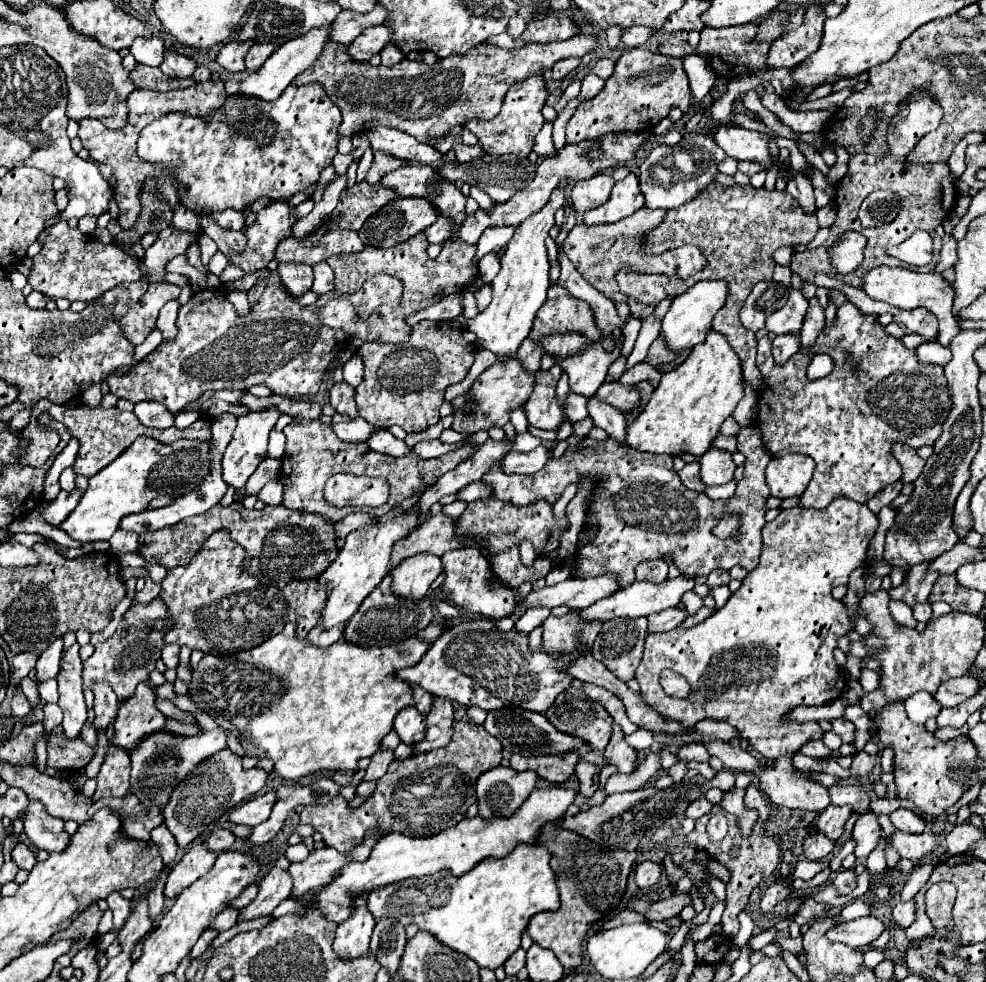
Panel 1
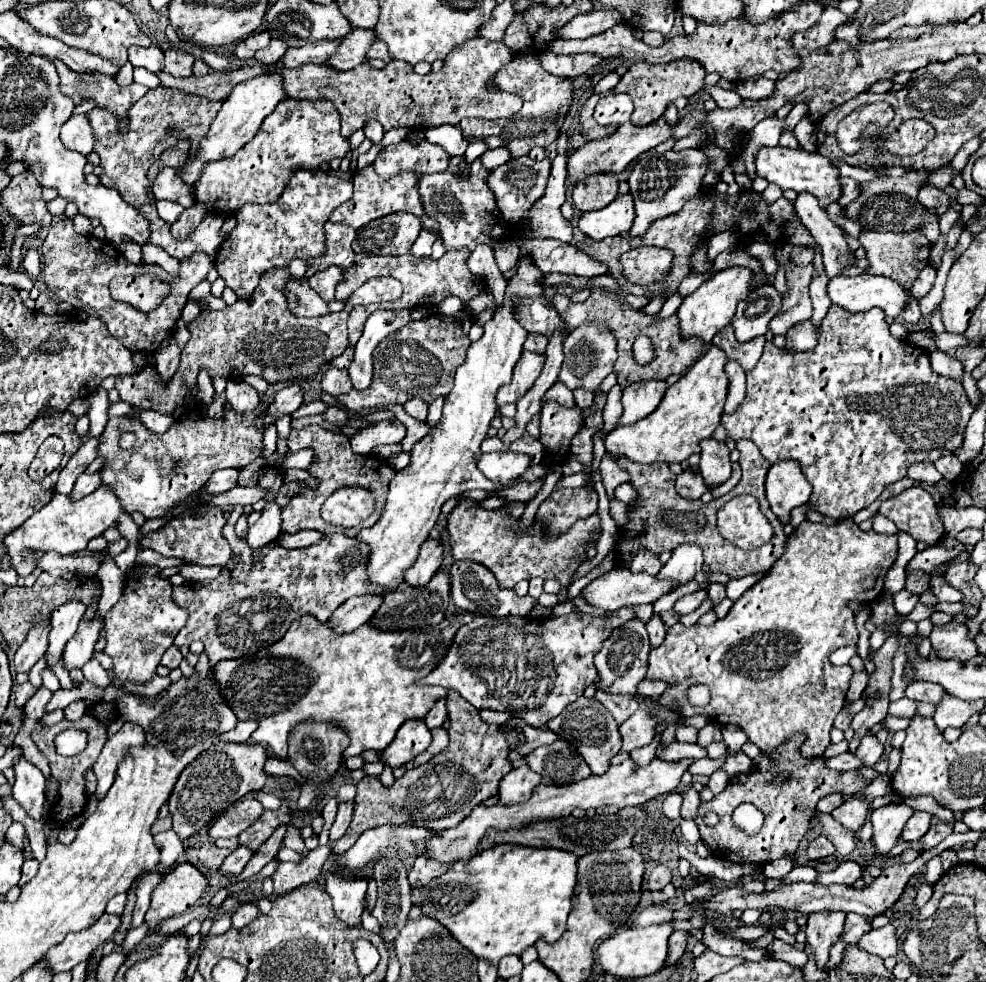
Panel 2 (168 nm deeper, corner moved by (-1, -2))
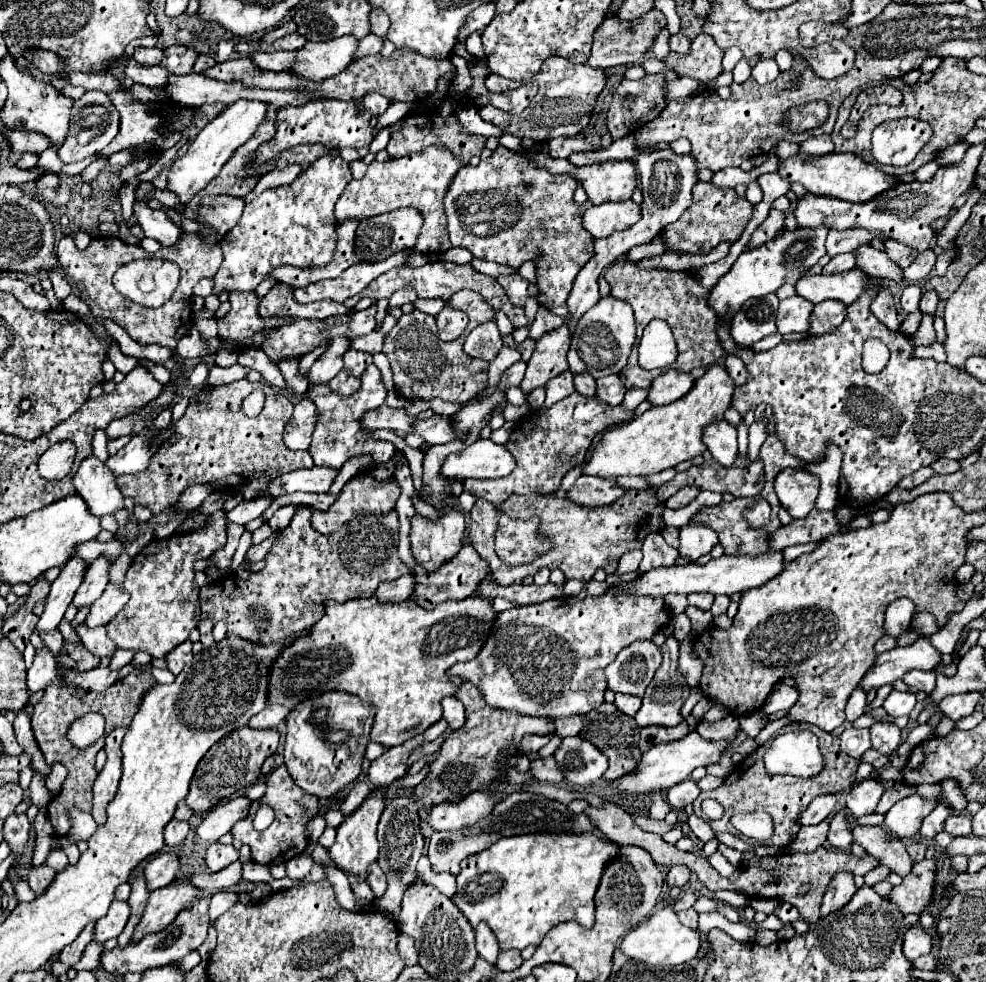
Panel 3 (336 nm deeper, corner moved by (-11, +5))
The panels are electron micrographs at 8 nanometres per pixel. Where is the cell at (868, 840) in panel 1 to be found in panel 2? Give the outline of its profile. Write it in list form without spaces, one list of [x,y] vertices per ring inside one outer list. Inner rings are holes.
[[[903,802],[873,810],[871,812],[871,824],[873,824],[875,848],[879,852],[887,854],[897,844],[897,838],[901,836],[903,826],[911,816],[913,816],[913,810]]]

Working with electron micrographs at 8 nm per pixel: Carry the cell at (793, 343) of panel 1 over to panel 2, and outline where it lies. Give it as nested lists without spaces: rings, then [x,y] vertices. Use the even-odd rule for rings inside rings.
[[[805,320],[805,322],[799,322],[793,328],[789,328],[785,338],[787,338],[787,344],[785,344],[787,348],[791,348],[791,350],[809,350],[809,348],[817,346],[819,328],[811,320]]]

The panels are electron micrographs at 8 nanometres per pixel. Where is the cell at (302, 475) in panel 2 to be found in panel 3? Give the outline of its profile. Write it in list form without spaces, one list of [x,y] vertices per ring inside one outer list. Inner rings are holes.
[[[435,415],[435,417],[427,419],[427,421],[413,421],[411,433],[423,437],[427,441],[427,445],[449,443],[449,441],[459,437],[459,433],[451,429],[451,423],[443,415]]]

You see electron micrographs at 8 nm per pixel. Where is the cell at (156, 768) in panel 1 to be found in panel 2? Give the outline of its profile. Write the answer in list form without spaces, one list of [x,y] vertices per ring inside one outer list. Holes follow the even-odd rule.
[[[257,720],[237,722],[237,726],[233,728],[233,732],[227,732],[221,740],[229,740],[229,742],[247,742],[255,730],[257,730]]]

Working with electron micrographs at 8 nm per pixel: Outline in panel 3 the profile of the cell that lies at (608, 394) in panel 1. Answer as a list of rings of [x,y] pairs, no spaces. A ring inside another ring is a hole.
[[[667,369],[659,377],[653,379],[651,387],[647,389],[647,401],[657,407],[657,405],[667,405],[673,403],[675,399],[683,397],[691,387],[693,387],[693,377],[689,373],[679,373],[675,369]]]

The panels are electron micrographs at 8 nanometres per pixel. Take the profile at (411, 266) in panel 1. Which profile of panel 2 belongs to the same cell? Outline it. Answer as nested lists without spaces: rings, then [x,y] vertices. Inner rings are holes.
[[[447,252],[439,260],[431,258],[415,258],[411,254],[405,256],[363,256],[359,258],[351,268],[345,270],[345,280],[337,286],[335,298],[347,300],[361,284],[375,276],[393,276],[403,284],[403,296],[395,304],[397,308],[415,308],[415,306],[427,306],[427,304],[439,304],[447,296],[457,296],[467,304],[471,298],[475,298],[479,292],[485,290],[485,280],[473,272],[469,272],[465,260],[467,252]]]

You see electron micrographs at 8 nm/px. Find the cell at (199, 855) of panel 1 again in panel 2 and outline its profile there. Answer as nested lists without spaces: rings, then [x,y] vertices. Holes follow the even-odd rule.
[[[177,864],[163,876],[161,884],[151,894],[151,906],[145,914],[145,922],[149,926],[147,934],[153,934],[163,920],[191,908],[205,888],[207,880],[193,864]]]

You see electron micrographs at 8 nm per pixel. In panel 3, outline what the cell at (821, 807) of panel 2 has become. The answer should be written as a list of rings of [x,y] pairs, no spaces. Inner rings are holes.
[[[829,793],[829,795],[819,795],[815,797],[815,801],[801,813],[799,823],[801,825],[817,825],[821,823],[825,817],[829,817],[837,807],[837,795]]]

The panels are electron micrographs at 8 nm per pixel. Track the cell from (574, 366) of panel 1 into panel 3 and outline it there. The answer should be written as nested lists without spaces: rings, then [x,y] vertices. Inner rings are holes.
[[[603,297],[577,323],[577,331],[571,337],[571,349],[567,353],[569,369],[573,373],[589,373],[595,379],[619,373],[629,359],[633,341],[635,341],[635,321],[631,305],[615,297]]]

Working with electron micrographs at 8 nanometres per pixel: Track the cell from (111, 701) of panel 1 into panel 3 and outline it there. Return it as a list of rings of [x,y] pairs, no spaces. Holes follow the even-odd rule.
[[[83,623],[77,627],[77,633],[83,641],[83,645],[97,657],[113,657],[113,653],[117,651],[115,643],[107,637],[105,627],[101,629],[85,629]]]

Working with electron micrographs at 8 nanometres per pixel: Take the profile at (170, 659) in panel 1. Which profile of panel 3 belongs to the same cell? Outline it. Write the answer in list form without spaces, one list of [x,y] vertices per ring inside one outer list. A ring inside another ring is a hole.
[[[185,641],[185,643],[177,645],[165,659],[167,659],[167,669],[177,675],[193,659],[193,655],[191,655],[191,641]]]

